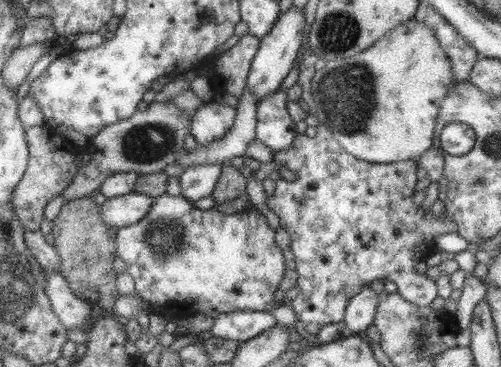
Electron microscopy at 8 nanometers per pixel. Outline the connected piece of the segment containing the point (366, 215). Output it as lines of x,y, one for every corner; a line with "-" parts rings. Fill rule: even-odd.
320,124
313,137
297,133
287,148
273,149
273,161
277,167
283,166
295,175
292,182
284,179
274,181
274,191
266,200
266,205
278,216
280,227
289,236
287,248
293,253
297,274
295,286
301,293
286,303
296,315
301,333
316,334
324,325
342,321
349,299
378,278
394,282
398,293
415,306
423,308
433,302
437,297
436,282
425,273
417,273
415,264
426,254
427,247
434,246
432,240
435,236
456,232
457,225
447,215
437,217
423,210
423,206
413,203
411,197
417,169
415,160
389,164
357,160
347,154
331,132
-
331,161
339,164
334,174
327,170
327,164

